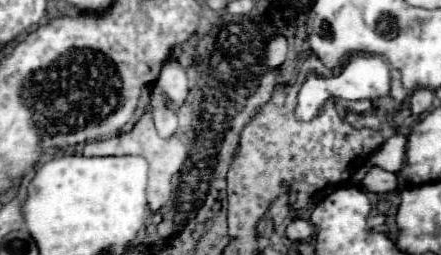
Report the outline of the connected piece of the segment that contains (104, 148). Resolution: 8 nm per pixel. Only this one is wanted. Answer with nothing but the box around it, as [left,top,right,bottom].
[83,113,187,211]

